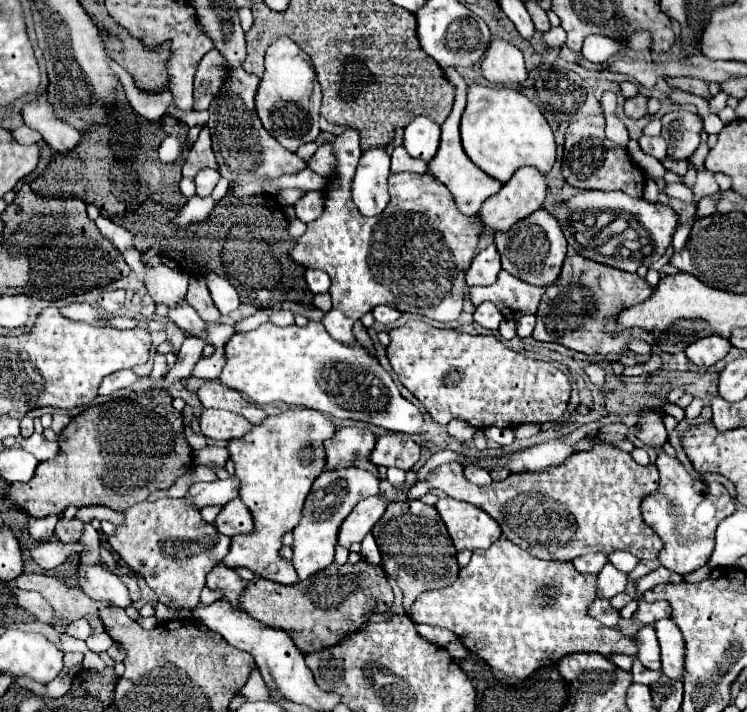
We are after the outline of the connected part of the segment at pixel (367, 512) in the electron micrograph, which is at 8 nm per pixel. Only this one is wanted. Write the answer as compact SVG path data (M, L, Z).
M372 496L364 502L358 502L356 508L344 518L344 522L338 528L338 544L350 548L354 542L362 542L364 536L378 522L378 518L384 514L386 506L388 502L380 496Z

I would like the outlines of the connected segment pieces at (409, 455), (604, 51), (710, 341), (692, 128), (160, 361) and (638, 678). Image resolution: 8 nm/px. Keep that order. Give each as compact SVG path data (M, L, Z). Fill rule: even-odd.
M390 434L378 438L370 458L376 466L386 466L386 468L394 466L402 470L412 470L412 466L420 458L420 446L412 438Z
M588 36L582 46L582 56L588 62L606 62L612 54L618 54L620 42L604 38L604 36Z
M712 336L712 338L700 338L696 340L692 346L688 346L686 356L696 364L696 366L704 366L710 368L716 362L720 362L728 352L730 352L730 342L720 338L720 336Z
M686 110L668 112L662 118L662 136L668 142L668 158L676 162L690 158L700 144L700 128L702 120L698 114Z
M157 354L154 358L153 369L151 372L151 379L160 380L162 376L166 374L167 371L167 360L165 355Z
M634 660L632 674L634 674L634 682L638 682L638 684L652 684L652 682L656 682L656 678L662 676L662 672L652 672L648 668L642 668L638 660Z

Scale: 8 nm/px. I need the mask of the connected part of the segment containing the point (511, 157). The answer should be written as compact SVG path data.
M470 86L468 106L462 114L462 146L468 158L488 176L506 184L522 166L534 166L540 174L548 174L556 162L554 132L540 108L524 94L512 88Z

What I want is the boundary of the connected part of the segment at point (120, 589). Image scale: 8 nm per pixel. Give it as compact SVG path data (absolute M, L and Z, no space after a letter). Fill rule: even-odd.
M78 566L78 588L92 600L110 602L120 608L126 608L132 604L128 596L128 588L122 584L122 580L110 572L106 572L102 566Z

